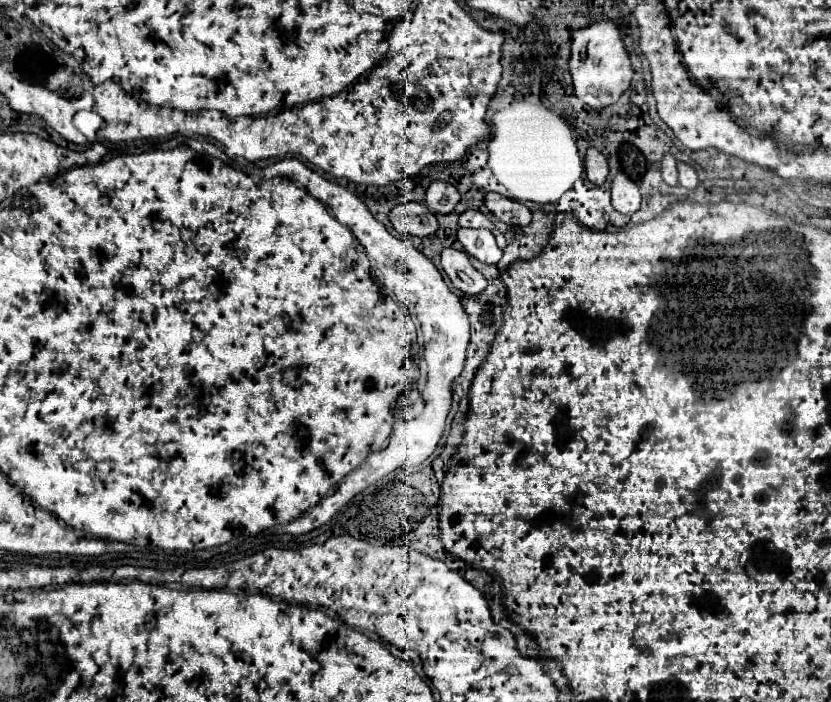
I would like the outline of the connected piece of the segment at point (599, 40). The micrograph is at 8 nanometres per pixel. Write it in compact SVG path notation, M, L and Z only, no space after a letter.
M595 19L587 27L573 31L569 73L573 77L573 91L577 99L593 109L603 109L615 103L629 89L633 67L629 61L629 53L623 45L623 35L615 21Z

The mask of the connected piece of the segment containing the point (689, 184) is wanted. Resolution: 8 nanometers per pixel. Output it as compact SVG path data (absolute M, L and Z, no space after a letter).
M677 163L677 169L679 169L679 183L687 189L695 189L699 185L699 179L697 179L697 171L687 165L687 163Z

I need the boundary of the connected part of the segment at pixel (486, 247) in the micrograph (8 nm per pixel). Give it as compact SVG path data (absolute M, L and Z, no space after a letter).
M457 229L457 239L463 245L465 253L475 257L481 263L497 263L501 259L501 249L495 243L495 237L487 229Z

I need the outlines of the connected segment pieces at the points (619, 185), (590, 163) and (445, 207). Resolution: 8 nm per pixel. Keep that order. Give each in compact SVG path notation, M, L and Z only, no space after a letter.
M619 173L613 179L613 185L611 185L611 205L619 213L623 213L623 215L633 215L639 209L639 205L641 205L639 187L625 173Z
M593 147L587 149L587 153L585 153L585 173L587 173L587 179L595 185L603 185L607 179L607 173L609 173L607 159Z
M433 181L425 193L425 205L429 207L429 211L441 215L451 213L457 207L459 199L461 199L459 191L445 181Z

